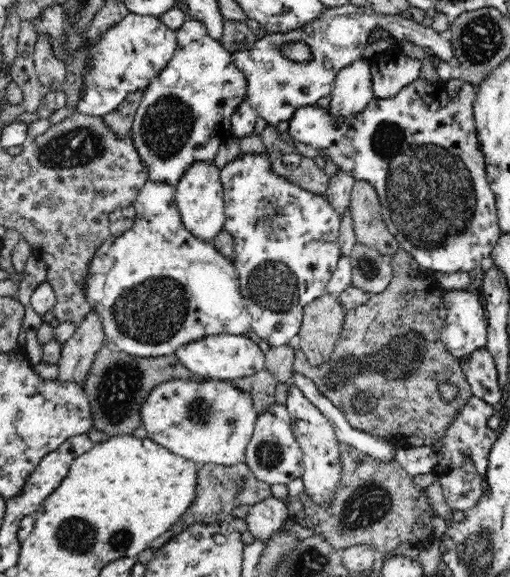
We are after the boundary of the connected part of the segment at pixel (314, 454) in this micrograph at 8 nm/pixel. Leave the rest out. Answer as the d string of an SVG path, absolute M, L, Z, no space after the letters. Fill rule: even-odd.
M292 384L288 391L286 410L290 415L292 430L301 451L303 452L304 492L312 498L312 502L327 506L331 497L336 493L342 473L339 440L336 438L334 427L328 419Z

